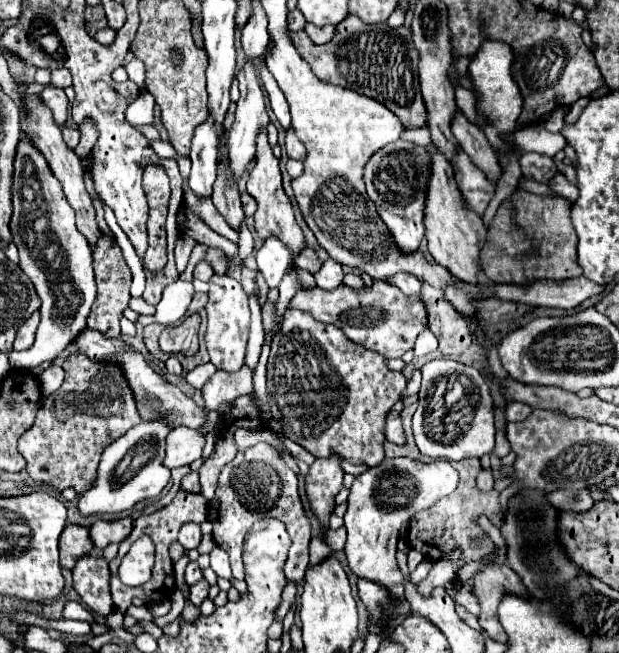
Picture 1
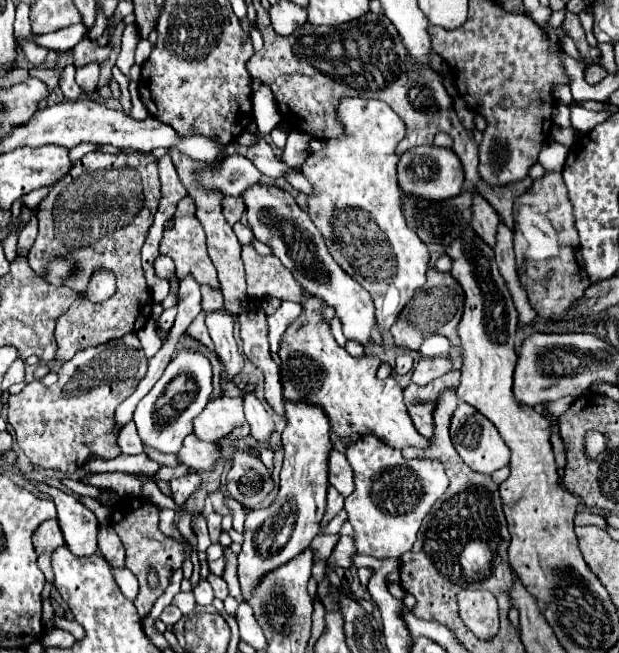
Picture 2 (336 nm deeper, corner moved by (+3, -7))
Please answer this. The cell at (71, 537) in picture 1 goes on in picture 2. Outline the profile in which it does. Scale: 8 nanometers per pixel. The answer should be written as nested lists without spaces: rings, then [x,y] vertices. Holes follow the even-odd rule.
[[[57,518],[45,520],[33,534],[33,546],[39,556],[39,568],[43,568],[43,574],[49,584],[55,582],[55,576],[51,572],[51,554],[55,552],[55,548],[59,548],[63,544],[65,544],[65,540],[63,540]]]

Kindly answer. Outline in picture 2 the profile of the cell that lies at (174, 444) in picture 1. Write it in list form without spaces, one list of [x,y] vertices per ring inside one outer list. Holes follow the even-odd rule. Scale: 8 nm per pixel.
[[[243,398],[211,400],[199,418],[193,420],[193,434],[203,442],[219,442],[235,426],[245,422]]]

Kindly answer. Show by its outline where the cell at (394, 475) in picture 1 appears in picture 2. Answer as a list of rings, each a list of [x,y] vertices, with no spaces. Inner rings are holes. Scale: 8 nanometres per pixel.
[[[375,436],[357,440],[347,448],[345,456],[355,474],[355,490],[345,498],[345,510],[355,530],[357,554],[379,560],[405,554],[411,550],[423,518],[447,490],[449,480],[443,464],[423,458],[407,460],[399,450],[379,442]]]

